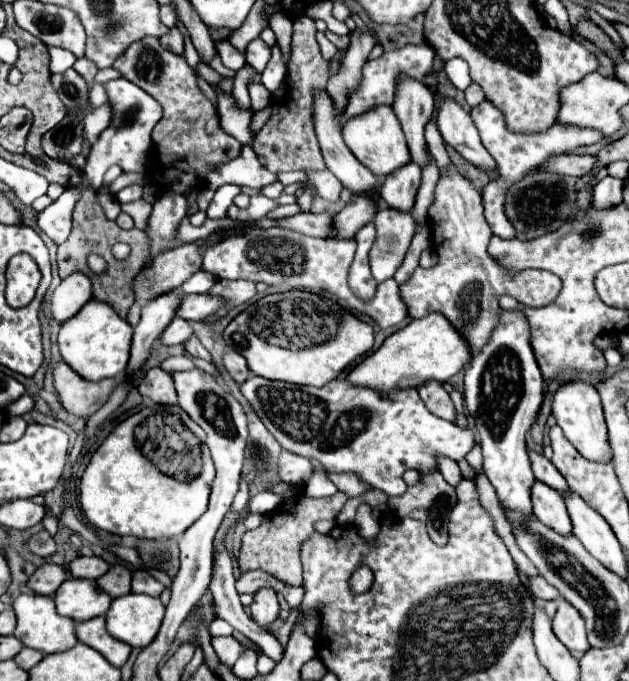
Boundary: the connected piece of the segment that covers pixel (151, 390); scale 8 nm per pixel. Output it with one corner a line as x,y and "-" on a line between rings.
153,367
143,375
143,379
139,383
139,393
143,397
151,399
153,403
161,403
161,405
177,403
173,377
167,371
163,371
161,367

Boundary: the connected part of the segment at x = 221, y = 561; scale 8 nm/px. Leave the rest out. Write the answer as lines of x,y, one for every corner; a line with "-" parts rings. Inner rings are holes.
217,545
217,555
213,559
213,575
209,589
213,593
217,613
221,619
233,625
235,631
243,633
251,641
255,641
267,657
271,657
275,663
281,661
283,657
283,647
279,641
269,633
263,631
245,611
245,607
239,601
239,593
235,589
235,579
233,579
233,563
229,553
225,551
223,545

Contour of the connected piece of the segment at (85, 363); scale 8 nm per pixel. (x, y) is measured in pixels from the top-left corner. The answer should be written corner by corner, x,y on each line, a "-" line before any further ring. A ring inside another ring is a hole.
91,299
75,317
67,319
59,331
61,357
87,381
101,381
107,377
119,379
129,365
133,327
121,319
111,305

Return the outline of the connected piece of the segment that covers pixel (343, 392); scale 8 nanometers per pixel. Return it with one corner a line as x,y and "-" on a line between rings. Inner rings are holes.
253,375
241,383
241,393
283,449
305,459
319,459
327,473
355,473
363,483
389,497
407,491
403,481
407,469
437,471
437,457
459,461
475,445
475,433
469,427
435,417
421,401
417,389
385,395
355,387
345,379
311,387

